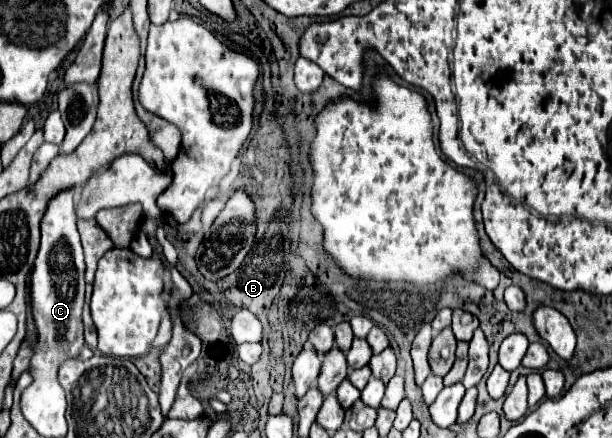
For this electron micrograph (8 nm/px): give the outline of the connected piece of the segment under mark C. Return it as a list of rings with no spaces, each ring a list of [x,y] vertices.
[[[62,189],[56,193],[44,211],[40,221],[42,241],[40,251],[30,275],[30,295],[32,295],[32,315],[38,325],[38,345],[32,359],[32,375],[48,377],[56,375],[60,363],[76,357],[84,345],[82,329],[82,305],[84,305],[84,255],[80,245],[80,235],[74,219],[74,189]]]

